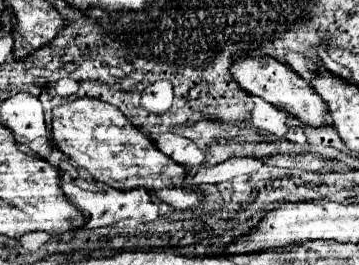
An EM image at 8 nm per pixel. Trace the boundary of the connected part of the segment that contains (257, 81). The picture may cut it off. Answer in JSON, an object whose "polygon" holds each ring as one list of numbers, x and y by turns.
{"polygon":[[238,57,230,65,230,73,232,73,234,81,246,93,260,97,266,103,272,103,274,107,286,111,288,115,302,119,310,127,322,127,322,125,326,125,326,121,324,121,326,103,322,101,322,97,318,93,314,93,314,89,310,87,310,83,306,83,288,65,276,61,274,57]]}

